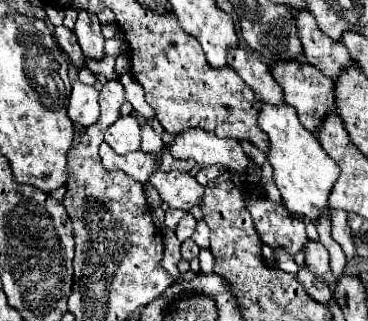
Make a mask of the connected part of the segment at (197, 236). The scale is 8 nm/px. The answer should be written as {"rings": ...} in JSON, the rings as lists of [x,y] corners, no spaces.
{"rings":[[[199,222],[193,234],[193,240],[197,242],[199,248],[209,248],[209,228],[205,222]]]}

